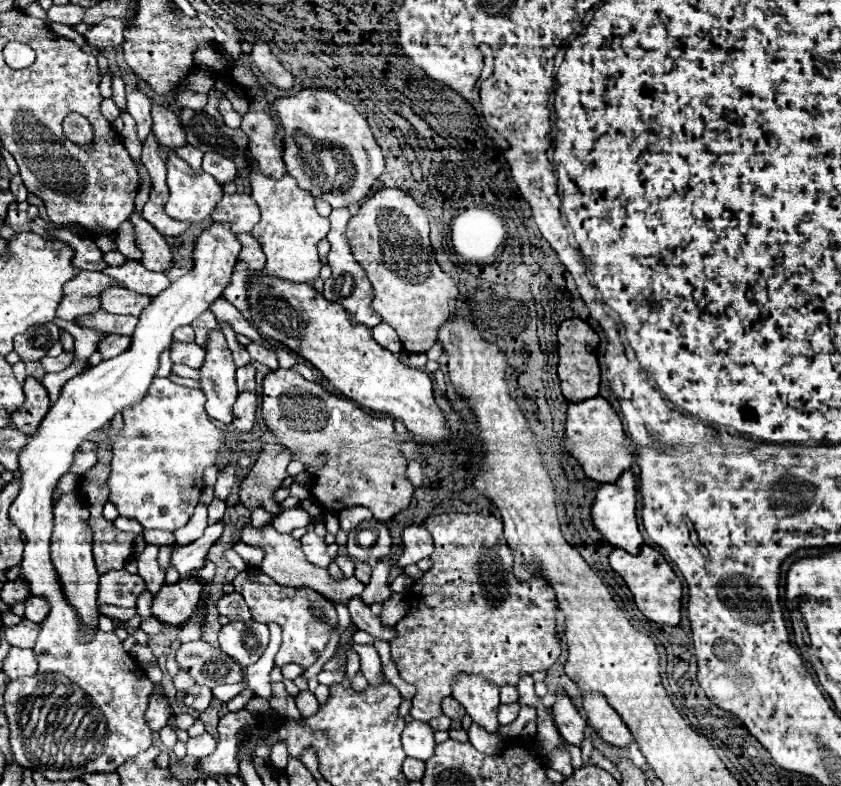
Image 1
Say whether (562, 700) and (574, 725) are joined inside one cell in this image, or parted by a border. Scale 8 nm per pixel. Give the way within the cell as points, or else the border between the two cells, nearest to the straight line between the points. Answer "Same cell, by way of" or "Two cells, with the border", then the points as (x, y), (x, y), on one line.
Same cell, by way of (568, 713)

